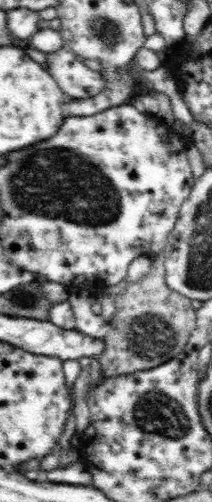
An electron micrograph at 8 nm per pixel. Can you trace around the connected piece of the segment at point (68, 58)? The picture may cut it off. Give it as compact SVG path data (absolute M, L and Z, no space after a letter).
M66 48L46 54L46 71L56 79L60 89L68 93L71 99L85 100L99 94L104 89L105 81L99 71L88 68Z

